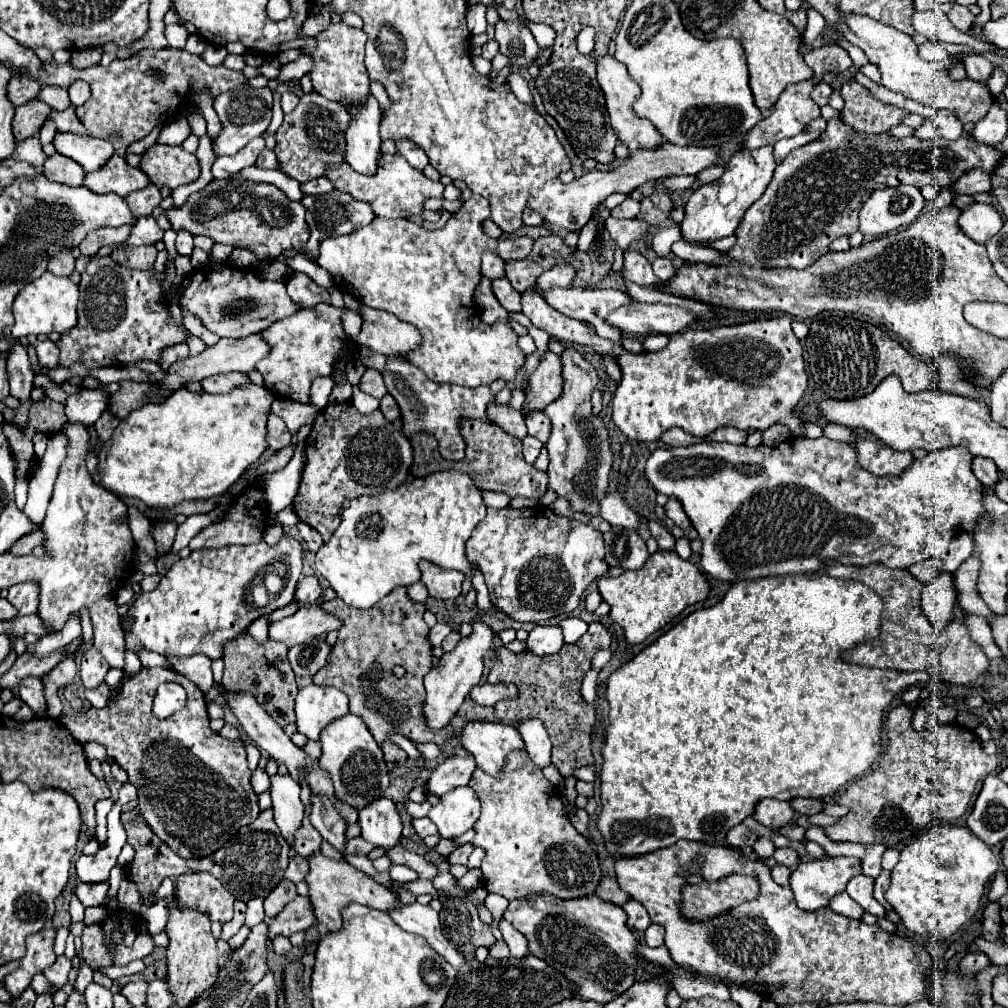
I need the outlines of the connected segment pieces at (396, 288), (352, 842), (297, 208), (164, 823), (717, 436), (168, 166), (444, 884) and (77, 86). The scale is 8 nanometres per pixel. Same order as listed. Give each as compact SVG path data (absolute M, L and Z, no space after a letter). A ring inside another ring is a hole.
M473 195L467 199L461 209L457 209L443 229L425 231L417 223L407 219L379 219L375 217L367 227L343 235L343 237L329 237L319 245L319 259L317 265L329 271L333 283L343 293L357 297L361 303L383 309L393 313L397 319L411 323L419 329L423 343L413 353L407 353L407 361L417 365L425 371L425 375L435 383L453 383L461 387L479 387L491 385L495 379L513 381L517 371L525 363L525 355L517 347L517 335L507 323L493 323L487 325L479 319L479 309L473 301L473 291L481 279L481 253L483 249L491 249L503 261L523 259L531 253L533 241L529 237L505 237L505 239L491 239L483 233L481 223L489 219L489 201Z
M353 837L353 839L349 839L349 843L347 843L347 853L353 853L353 851L359 851L359 853L371 853L373 851L373 845L371 843L367 843L363 837Z
M231 177L229 181L225 181L225 179L211 181L199 193L189 195L187 203L183 203L181 207L173 207L167 213L167 219L169 219L171 229L175 233L179 229L187 229L191 235L207 235L215 243L229 243L229 245L235 245L235 247L245 247L245 249L257 253L259 259L263 259L263 261L275 259L277 255L281 255L287 249L293 249L293 251L301 253L303 245L309 239L309 229L307 229L307 223L305 223L305 209L299 201L289 201L285 197L285 193L281 189L277 189L275 185L245 183L241 177Z
M143 667L139 673L127 677L121 683L117 697L109 701L103 709L89 707L77 715L61 715L59 719L79 743L87 741L101 743L107 749L107 755L113 757L117 765L121 765L127 771L129 783L133 783L139 791L139 801L137 801L139 815L143 815L151 831L157 833L159 839L165 841L183 859L201 859L215 853L241 827L253 823L261 811L257 805L257 793L249 783L251 771L247 767L247 757L241 739L231 741L211 731L203 691L177 671L163 667L153 667L153 669ZM167 681L179 683L187 691L187 703L181 711L165 719L157 719L151 711L153 697L157 687Z
M723 427L723 429L715 429L715 433L709 433L705 437L705 441L727 441L727 443L733 443L733 445L743 445L747 439L747 431L739 431L739 429L729 429L729 427Z
M159 143L143 151L139 169L147 173L153 185L165 185L169 189L193 183L199 177L199 161L195 155L185 153L181 147L169 147Z
M445 861L445 863L439 863L437 865L439 867L439 875L433 879L433 885L435 885L435 889L437 891L449 891L451 895L463 895L463 889L457 889L455 887L455 877L449 873L449 863Z
M75 81L71 87L69 87L69 97L71 97L71 105L79 107L83 105L87 99L89 99L91 91L89 91L89 85L85 81Z

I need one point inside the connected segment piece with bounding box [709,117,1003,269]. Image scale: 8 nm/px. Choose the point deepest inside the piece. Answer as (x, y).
(816, 191)

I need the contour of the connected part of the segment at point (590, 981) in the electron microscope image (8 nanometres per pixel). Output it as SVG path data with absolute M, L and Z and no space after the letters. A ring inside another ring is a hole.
M545 893L511 901L503 917L527 937L531 955L547 961L575 985L577 997L605 1005L631 987L639 941L625 925L627 913L621 907L597 895L563 901Z

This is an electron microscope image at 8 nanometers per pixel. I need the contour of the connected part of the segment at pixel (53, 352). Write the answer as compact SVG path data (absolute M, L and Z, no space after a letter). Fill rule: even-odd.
M43 339L43 341L35 341L33 343L35 351L37 351L37 359L41 365L45 367L57 367L57 357L59 357L59 349L53 341Z

